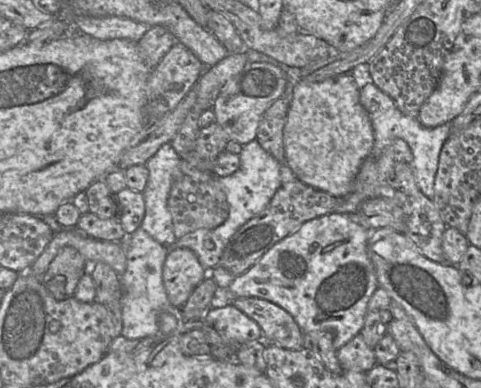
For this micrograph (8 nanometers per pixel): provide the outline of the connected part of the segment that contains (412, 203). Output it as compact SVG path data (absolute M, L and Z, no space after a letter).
M394 139L377 157L368 156L361 165L354 183L354 192L362 192L367 199L385 197L394 200L402 209L405 220L404 234L413 241L426 258L445 263L442 249L446 225L431 198L418 189L412 172L412 153L407 143Z

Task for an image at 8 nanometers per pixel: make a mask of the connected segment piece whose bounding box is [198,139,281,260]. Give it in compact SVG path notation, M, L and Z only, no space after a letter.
M257 139L244 145L239 157L240 167L238 170L228 176L216 176L229 204L227 219L215 228L200 229L201 235L198 237L200 241L207 238L213 242L210 252L211 255L216 255L217 260L221 259L224 248L236 231L266 208L281 185L280 163L261 147Z

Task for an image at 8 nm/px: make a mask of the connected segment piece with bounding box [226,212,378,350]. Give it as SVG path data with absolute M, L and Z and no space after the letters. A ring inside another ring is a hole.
M333 212L306 221L273 245L250 269L235 276L226 291L234 298L258 297L279 305L291 314L304 335L314 331L330 332L333 347L340 349L361 332L368 302L378 288L376 272L367 252L371 231L355 222L351 215Z

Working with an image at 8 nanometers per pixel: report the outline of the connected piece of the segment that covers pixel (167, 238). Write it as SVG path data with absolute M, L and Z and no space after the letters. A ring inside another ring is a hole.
M171 143L163 144L158 151L146 162L148 180L142 191L145 201L145 215L140 227L152 238L163 245L172 245L177 240L173 231L172 216L168 209L168 197L174 180L179 176L182 158Z

